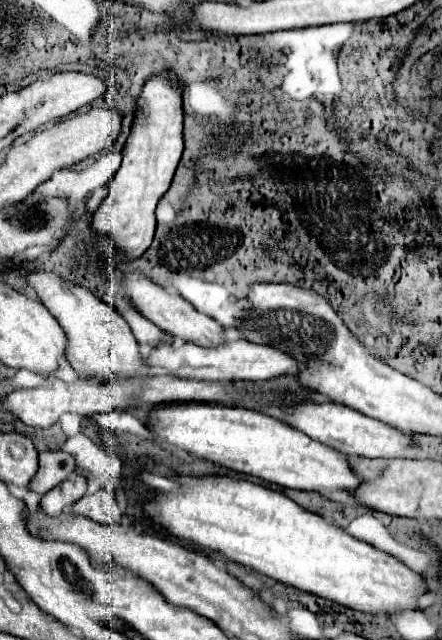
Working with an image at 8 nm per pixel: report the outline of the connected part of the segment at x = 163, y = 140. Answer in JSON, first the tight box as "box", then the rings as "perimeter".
{"box":[91,74,183,262],"perimeter":[[[167,74],[151,76],[137,100],[139,120],[133,126],[125,148],[123,164],[111,180],[111,192],[93,214],[91,230],[97,236],[111,238],[123,262],[139,258],[153,240],[155,208],[169,190],[171,178],[183,154],[183,90]]]}

